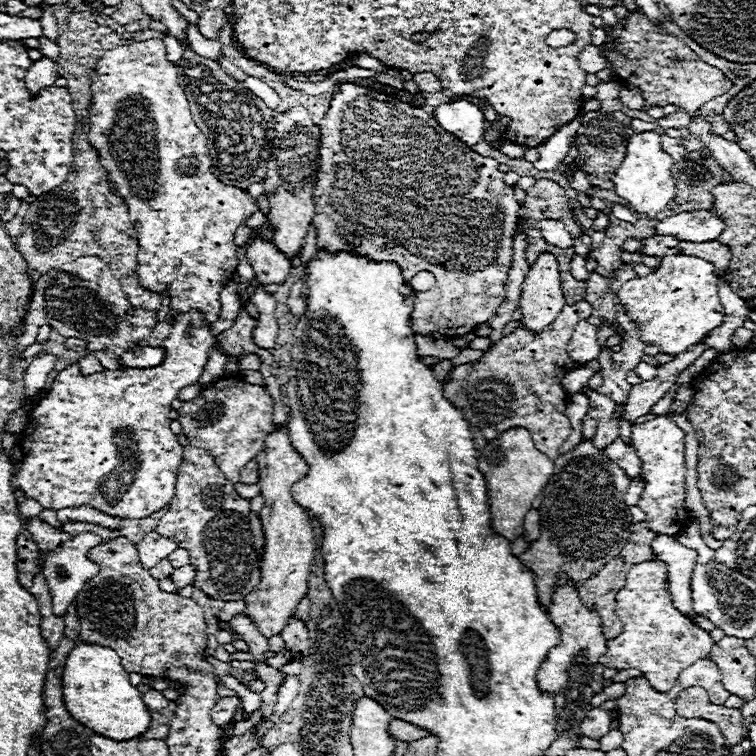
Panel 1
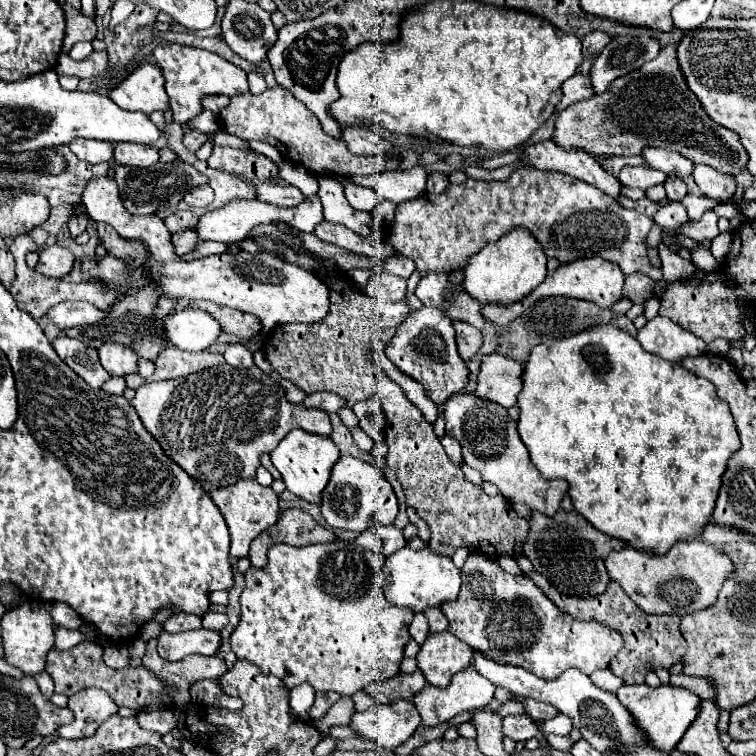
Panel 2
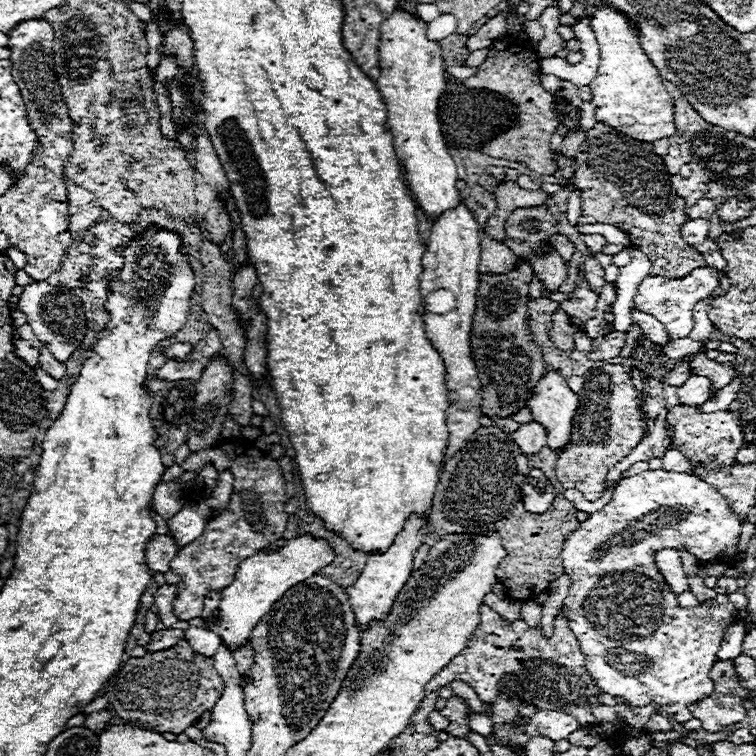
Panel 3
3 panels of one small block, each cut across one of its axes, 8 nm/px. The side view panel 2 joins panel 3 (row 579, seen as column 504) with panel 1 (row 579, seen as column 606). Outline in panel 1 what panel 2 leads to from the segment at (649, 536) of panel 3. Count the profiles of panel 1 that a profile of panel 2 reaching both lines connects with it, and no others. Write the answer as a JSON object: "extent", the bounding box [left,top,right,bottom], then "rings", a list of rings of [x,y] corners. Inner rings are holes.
{"extent":[600,562,714,692],"rings":[[[642,562],[628,572],[626,584],[616,596],[616,614],[624,620],[624,632],[608,640],[608,650],[600,658],[600,664],[606,668],[638,668],[658,692],[668,692],[684,668],[700,658],[708,658],[714,644],[706,630],[674,608],[666,570],[664,562]]]}

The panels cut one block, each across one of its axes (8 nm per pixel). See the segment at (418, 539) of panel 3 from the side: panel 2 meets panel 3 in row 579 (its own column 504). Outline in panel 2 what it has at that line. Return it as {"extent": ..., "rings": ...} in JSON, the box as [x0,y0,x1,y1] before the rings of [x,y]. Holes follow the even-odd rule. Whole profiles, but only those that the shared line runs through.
{"extent":[476,354,522,408],"rings":[[[488,354],[480,362],[476,396],[496,402],[504,408],[516,406],[516,396],[522,390],[522,364],[500,354]]]}

